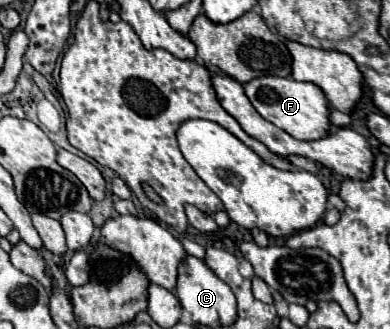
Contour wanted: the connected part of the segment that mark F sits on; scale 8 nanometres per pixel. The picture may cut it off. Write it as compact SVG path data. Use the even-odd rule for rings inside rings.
M260 76L250 80L248 84L248 100L256 108L256 112L288 132L296 140L318 140L328 134L328 100L324 92L312 82L298 82L294 78L278 78L278 76Z

